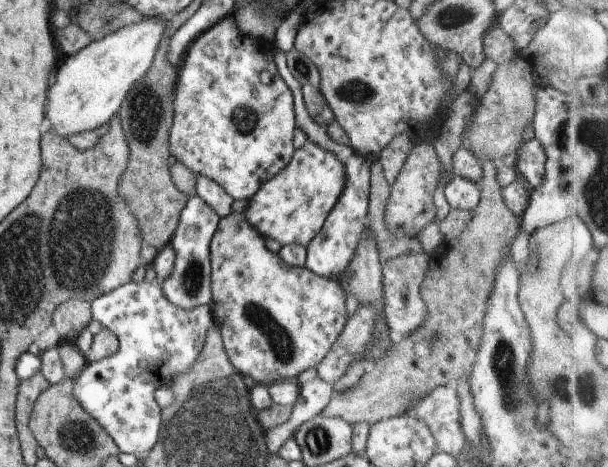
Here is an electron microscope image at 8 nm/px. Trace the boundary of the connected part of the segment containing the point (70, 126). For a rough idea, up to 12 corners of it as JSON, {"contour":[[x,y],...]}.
{"contour":[[161,16],[66,56],[45,129],[68,138],[113,119],[148,70]]}

